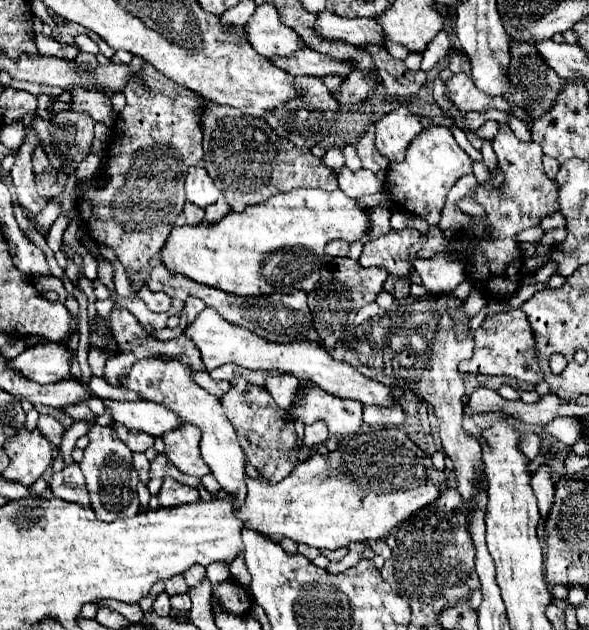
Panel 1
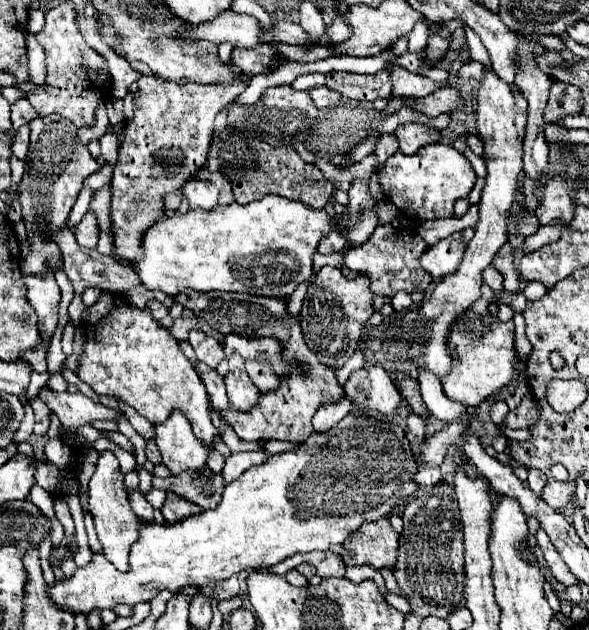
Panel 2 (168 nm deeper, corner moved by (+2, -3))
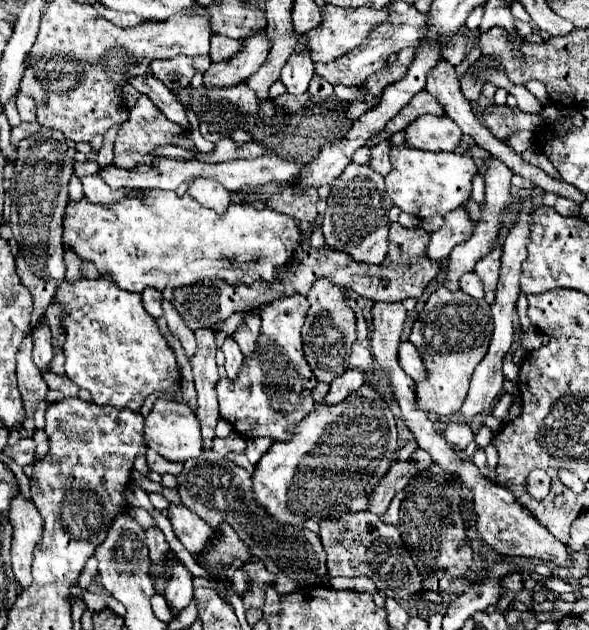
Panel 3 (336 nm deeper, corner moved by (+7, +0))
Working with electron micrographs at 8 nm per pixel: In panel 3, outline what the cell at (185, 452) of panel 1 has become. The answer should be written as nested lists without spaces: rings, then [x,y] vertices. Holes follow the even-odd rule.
[[[158,398],[154,402],[152,412],[144,418],[144,440],[148,448],[152,448],[170,462],[184,462],[190,458],[198,458],[204,452],[200,422],[196,420],[196,414],[184,402],[172,402],[166,398]]]

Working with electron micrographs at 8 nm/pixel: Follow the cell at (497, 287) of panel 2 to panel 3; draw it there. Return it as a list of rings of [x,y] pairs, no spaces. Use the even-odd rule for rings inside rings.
[[[472,272],[468,276],[462,276],[460,278],[460,288],[462,288],[462,292],[466,292],[466,294],[478,298],[478,300],[484,298],[484,284],[482,284],[482,280],[476,272]]]

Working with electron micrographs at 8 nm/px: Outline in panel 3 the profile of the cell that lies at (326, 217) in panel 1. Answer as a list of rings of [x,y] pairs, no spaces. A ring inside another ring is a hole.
[[[146,190],[146,198],[124,198],[120,202],[114,204],[90,204],[86,198],[82,198],[80,202],[68,202],[66,208],[66,216],[64,216],[64,244],[72,246],[74,252],[84,258],[84,260],[92,260],[98,268],[100,274],[110,276],[110,280],[114,284],[118,284],[120,288],[128,290],[128,292],[142,292],[144,288],[156,288],[156,290],[164,290],[164,288],[182,288],[182,286],[192,286],[192,284],[200,284],[204,280],[224,280],[226,284],[252,284],[252,280],[276,280],[276,272],[280,268],[284,268],[284,264],[288,264],[288,260],[292,260],[292,248],[296,248],[296,244],[302,238],[302,230],[298,228],[296,220],[292,216],[280,214],[276,210],[270,208],[254,208],[252,204],[242,204],[242,202],[232,202],[228,206],[228,210],[224,214],[216,214],[208,208],[202,208],[198,202],[194,202],[188,194],[184,194],[182,198],[176,192],[166,192],[166,190]]]

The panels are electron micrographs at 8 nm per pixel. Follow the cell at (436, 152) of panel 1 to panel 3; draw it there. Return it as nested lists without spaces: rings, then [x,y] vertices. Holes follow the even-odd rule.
[[[406,144],[394,146],[390,150],[390,162],[392,162],[392,170],[384,178],[386,192],[388,192],[394,206],[398,206],[402,212],[408,212],[416,218],[428,218],[428,216],[436,216],[436,214],[446,216],[454,208],[462,206],[470,198],[472,176],[478,172],[474,160],[466,154],[458,154],[458,152],[420,152],[416,148],[406,146]]]

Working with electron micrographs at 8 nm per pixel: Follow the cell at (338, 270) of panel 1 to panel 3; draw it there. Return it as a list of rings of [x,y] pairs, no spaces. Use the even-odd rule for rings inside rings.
[[[316,280],[308,292],[308,318],[302,328],[302,344],[304,344],[304,356],[316,374],[318,380],[322,382],[332,382],[336,376],[346,372],[348,366],[348,356],[350,356],[350,346],[356,340],[356,314],[348,304],[344,304],[344,292],[340,286],[332,284],[330,280]]]

